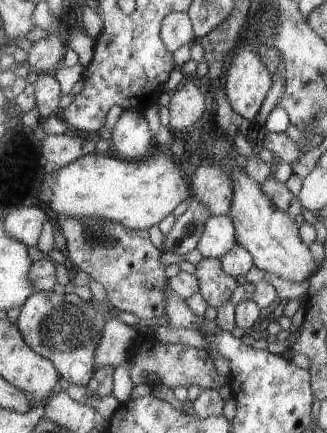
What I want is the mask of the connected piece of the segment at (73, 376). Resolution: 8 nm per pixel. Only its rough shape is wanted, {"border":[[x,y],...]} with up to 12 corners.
{"border":[[37,291],[20,307],[27,345],[87,385],[108,321],[96,301]]}

